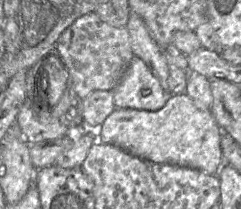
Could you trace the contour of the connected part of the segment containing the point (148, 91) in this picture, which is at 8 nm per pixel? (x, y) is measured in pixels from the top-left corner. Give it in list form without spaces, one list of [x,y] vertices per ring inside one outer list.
[[[135,56],[112,93],[115,109],[150,112],[160,110],[170,96],[162,89],[146,64]]]

